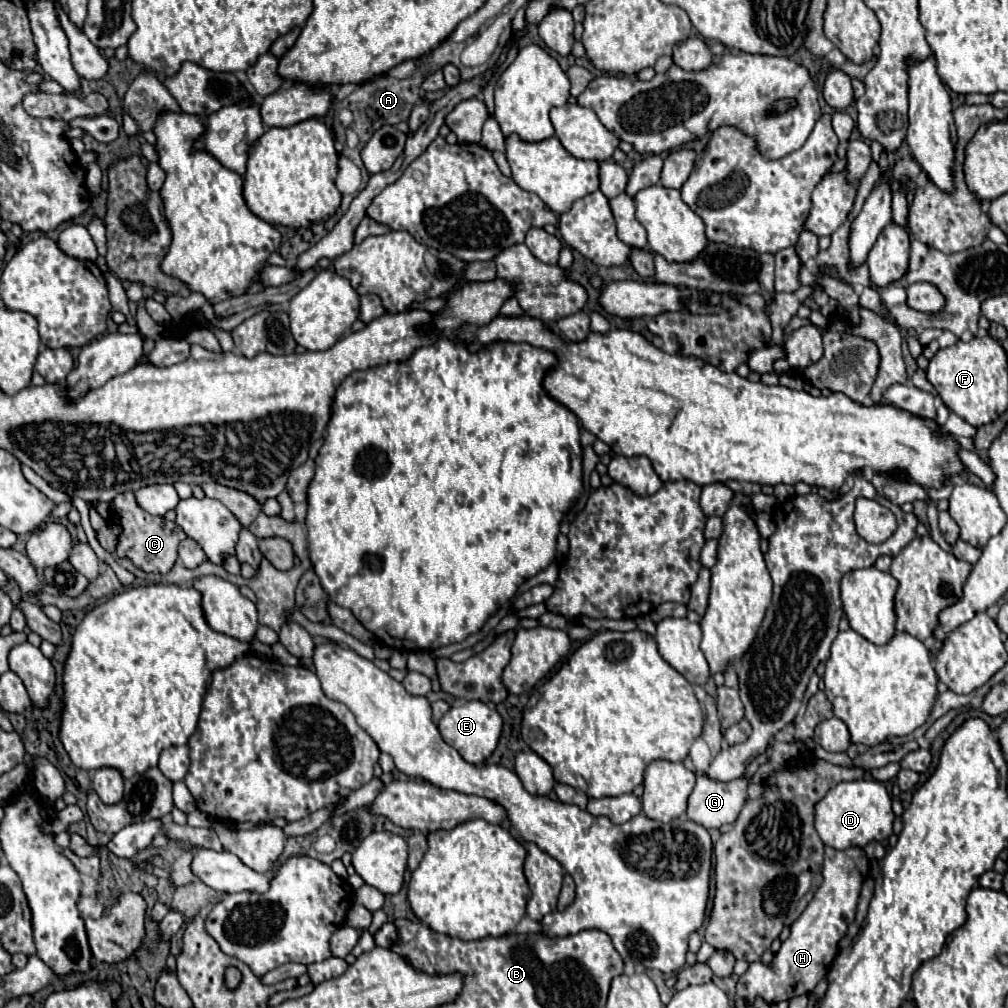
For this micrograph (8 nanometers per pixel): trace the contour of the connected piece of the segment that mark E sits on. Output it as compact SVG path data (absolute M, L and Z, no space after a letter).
M469 700L469 702L463 702L459 706L453 706L441 718L441 722L437 726L439 726L439 732L441 732L443 740L449 742L449 746L453 746L467 762L483 764L493 754L493 750L499 742L503 720L501 720L497 710L491 710L481 700Z

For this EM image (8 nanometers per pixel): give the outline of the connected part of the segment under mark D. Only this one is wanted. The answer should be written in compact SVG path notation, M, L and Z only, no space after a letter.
M855 780L841 782L831 788L821 802L815 804L815 830L825 846L845 850L849 846L867 846L869 842L883 838L887 840L893 834L893 808L891 798L885 786L877 780Z

